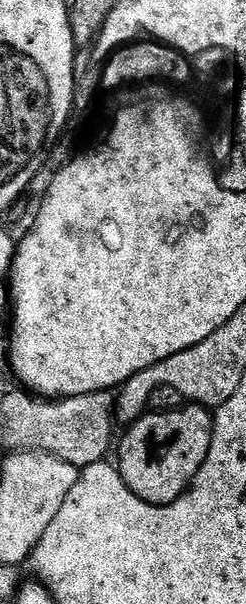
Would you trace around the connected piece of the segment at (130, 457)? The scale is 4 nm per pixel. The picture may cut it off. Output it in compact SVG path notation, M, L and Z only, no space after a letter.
M186 405L177 411L158 411L148 413L125 435L121 443L121 476L129 483L129 488L146 499L148 503L168 505L180 499L189 490L197 472L205 464L205 458L213 448L215 419L210 408L205 405Z

